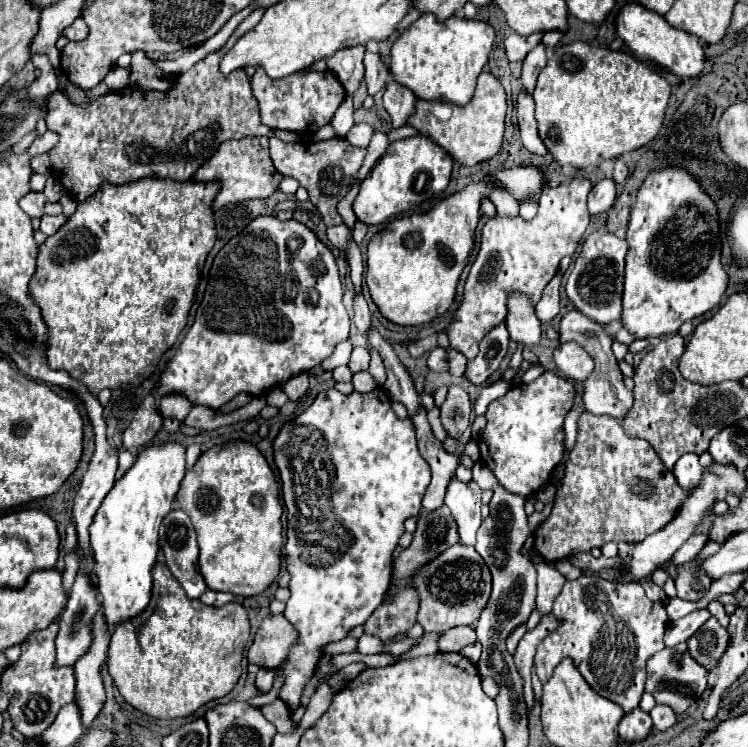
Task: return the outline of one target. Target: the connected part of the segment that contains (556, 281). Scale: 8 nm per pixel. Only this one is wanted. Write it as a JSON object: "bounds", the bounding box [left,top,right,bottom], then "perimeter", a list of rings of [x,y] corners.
{"bounds":[536,273,562,323],"perimeter":[[[556,273],[554,279],[546,285],[540,303],[536,303],[536,313],[542,319],[542,323],[548,323],[560,311],[560,293],[558,293],[560,281],[562,281],[562,273]]]}

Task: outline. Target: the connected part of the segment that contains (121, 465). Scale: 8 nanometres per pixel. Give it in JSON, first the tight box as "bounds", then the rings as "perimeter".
{"bounds":[116,453,134,479],"perimeter":[[[120,453],[118,455],[118,471],[116,471],[116,479],[120,479],[130,467],[132,467],[132,463],[134,463],[134,455],[132,453]]]}

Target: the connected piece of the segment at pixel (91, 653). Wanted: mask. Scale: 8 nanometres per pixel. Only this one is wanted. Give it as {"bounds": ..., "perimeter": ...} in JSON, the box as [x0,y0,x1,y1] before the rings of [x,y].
{"bounds":[74,611,110,727],"perimeter":[[[100,611],[94,617],[92,631],[94,631],[92,647],[74,665],[76,701],[80,703],[84,727],[90,727],[94,723],[94,719],[98,717],[98,713],[106,701],[106,693],[104,693],[104,685],[102,685],[102,677],[100,677],[100,667],[106,659],[110,631],[108,631],[108,627],[104,623],[104,615],[100,615]]]}

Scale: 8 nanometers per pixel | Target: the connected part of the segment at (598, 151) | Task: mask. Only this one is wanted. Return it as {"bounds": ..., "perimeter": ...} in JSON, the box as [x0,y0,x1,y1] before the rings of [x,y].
{"bounds":[534,41,670,169],"perimeter":[[[574,41],[558,47],[550,55],[546,67],[540,71],[538,85],[534,91],[534,115],[538,121],[540,139],[546,143],[550,155],[562,167],[588,169],[598,167],[606,159],[616,159],[624,153],[640,149],[642,145],[652,141],[662,127],[668,99],[670,83],[636,57],[622,51],[612,51],[608,47]]]}

